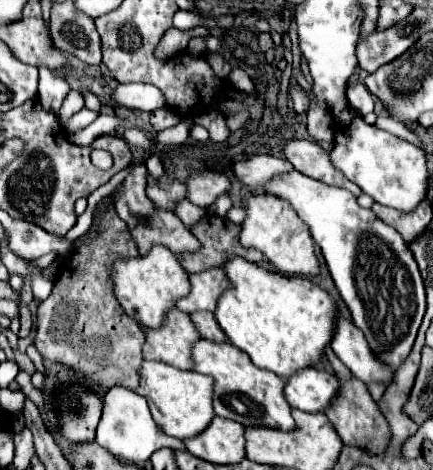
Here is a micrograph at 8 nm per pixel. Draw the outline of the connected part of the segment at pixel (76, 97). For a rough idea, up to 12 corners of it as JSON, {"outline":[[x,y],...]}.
{"outline":[[70,91],[62,103],[58,121],[68,119],[84,107],[82,93]]}

